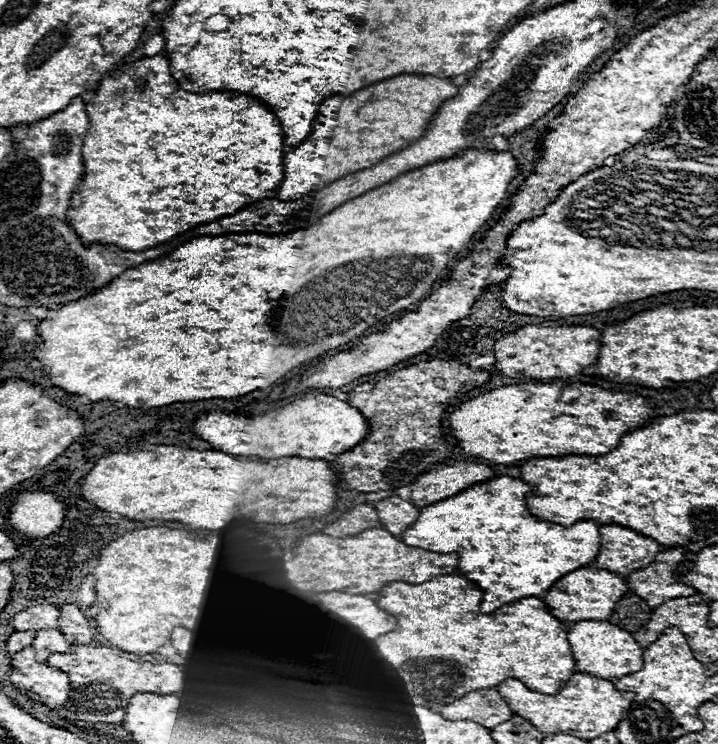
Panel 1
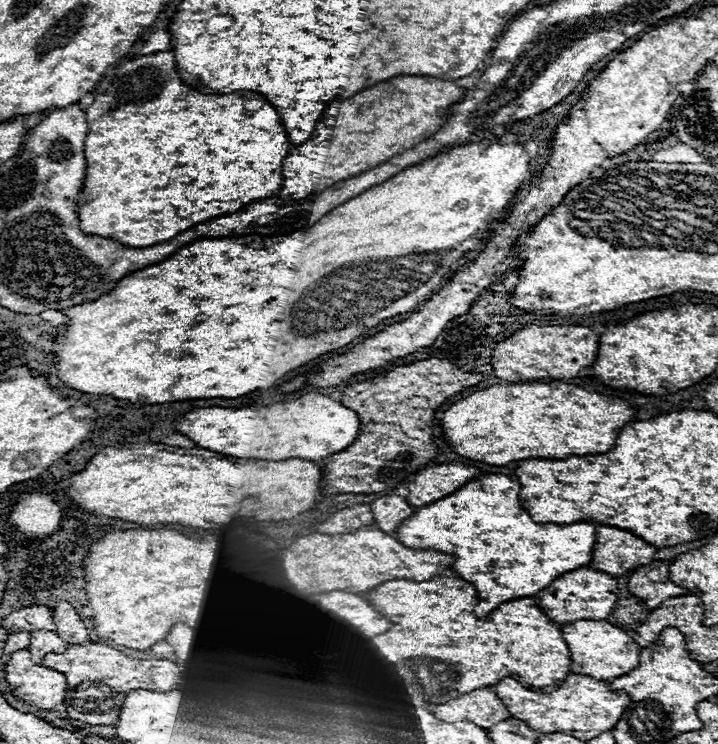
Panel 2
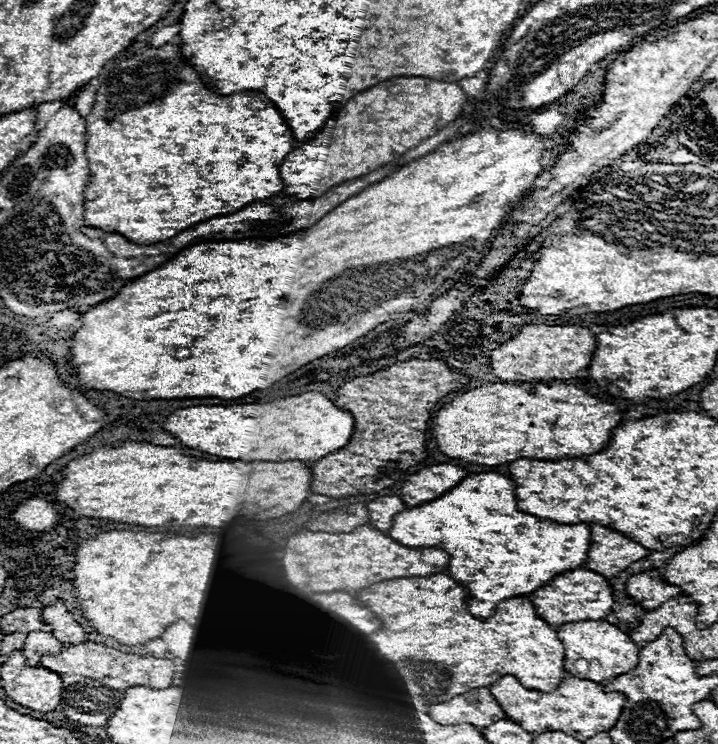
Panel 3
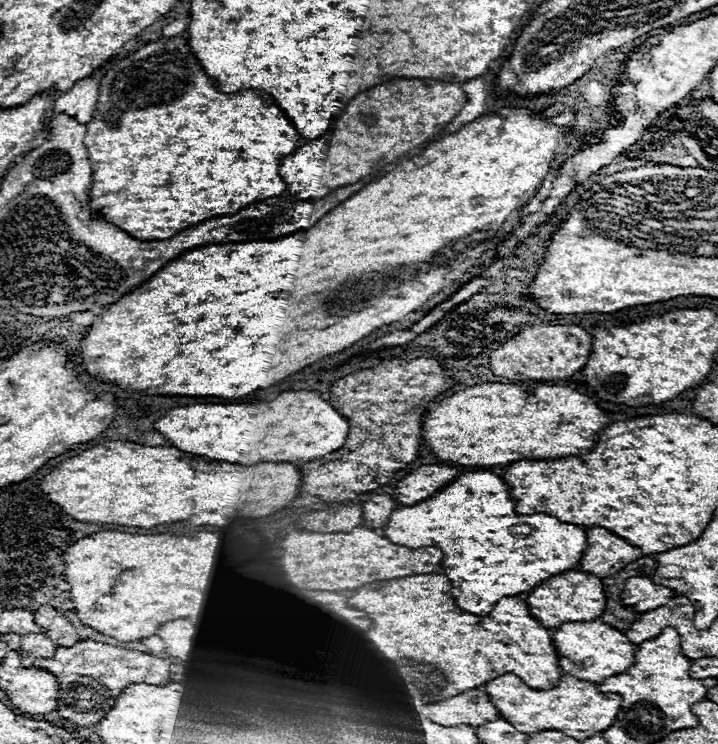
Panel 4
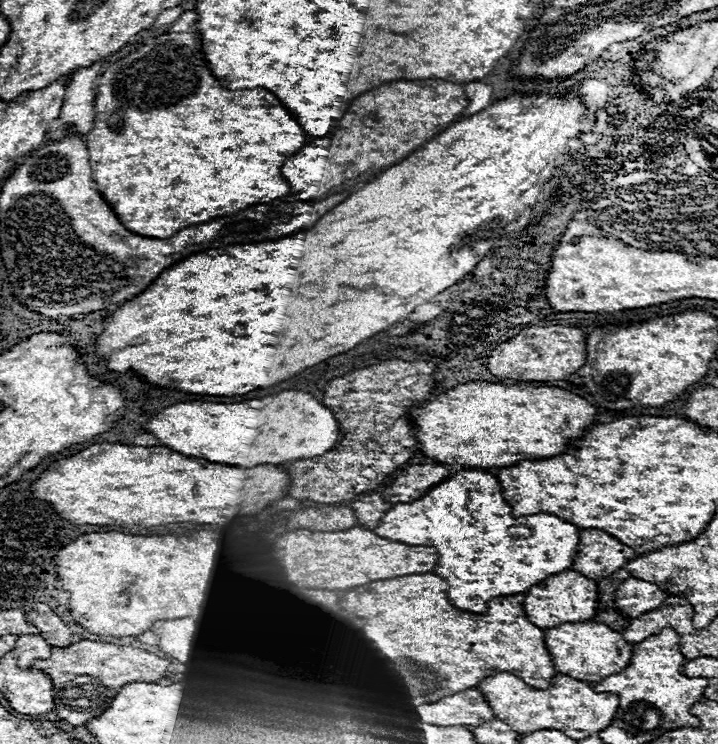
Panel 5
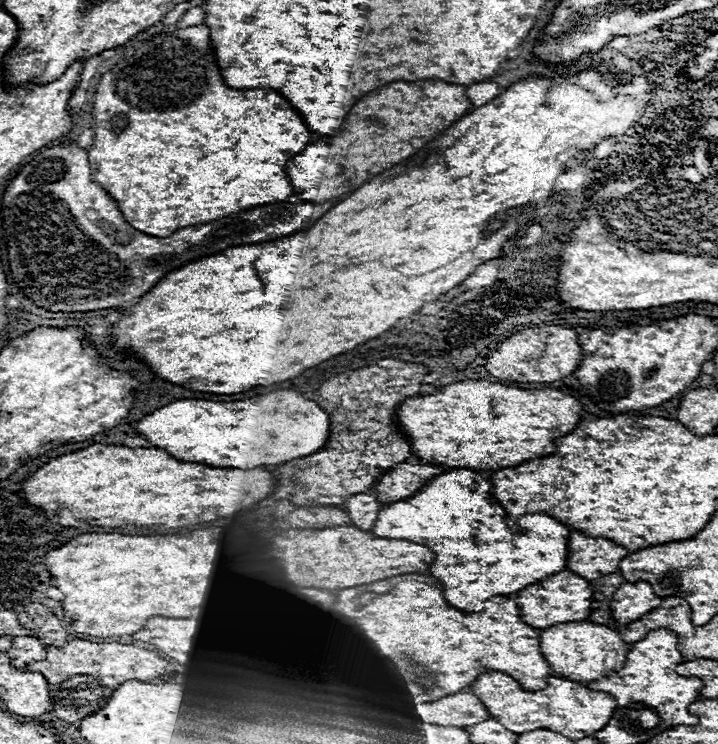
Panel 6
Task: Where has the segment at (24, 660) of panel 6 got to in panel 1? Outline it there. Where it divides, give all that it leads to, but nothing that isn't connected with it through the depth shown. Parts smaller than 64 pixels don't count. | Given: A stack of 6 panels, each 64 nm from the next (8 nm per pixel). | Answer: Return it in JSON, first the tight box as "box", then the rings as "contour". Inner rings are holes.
{"box":[32,630,72,662],"contour":[[[38,630],[32,646],[36,650],[36,660],[46,662],[50,652],[70,652],[72,644],[60,630]]]}

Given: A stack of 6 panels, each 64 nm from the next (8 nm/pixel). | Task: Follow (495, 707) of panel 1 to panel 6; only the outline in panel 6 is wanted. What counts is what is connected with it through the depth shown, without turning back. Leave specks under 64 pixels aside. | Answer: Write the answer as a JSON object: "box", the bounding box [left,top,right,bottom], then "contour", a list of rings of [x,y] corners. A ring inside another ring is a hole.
{"box":[416,690,490,728],"contour":[[[470,690],[444,696],[436,702],[418,704],[416,714],[422,722],[428,724],[460,726],[460,728],[468,728],[470,724],[478,724],[478,720],[490,718],[490,712],[482,704],[482,700]]]}

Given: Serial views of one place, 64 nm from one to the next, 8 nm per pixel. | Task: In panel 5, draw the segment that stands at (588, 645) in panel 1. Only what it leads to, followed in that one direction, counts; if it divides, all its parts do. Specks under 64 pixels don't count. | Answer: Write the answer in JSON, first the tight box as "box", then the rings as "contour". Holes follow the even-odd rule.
{"box":[546,622,634,682],"contour":[[[568,622],[546,630],[546,648],[558,674],[584,682],[598,682],[614,672],[622,672],[630,664],[634,646],[624,636],[600,622]]]}

